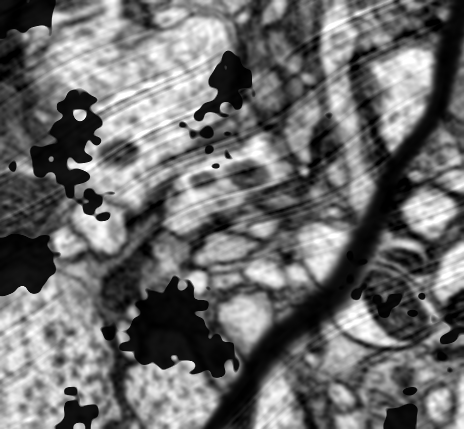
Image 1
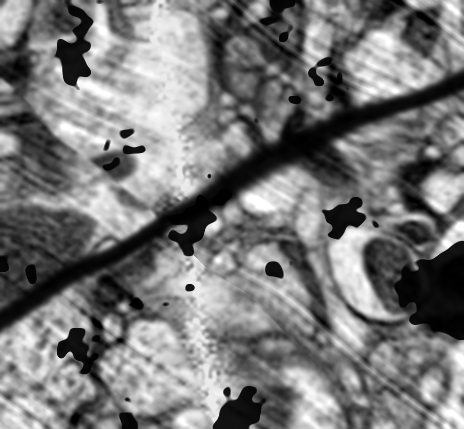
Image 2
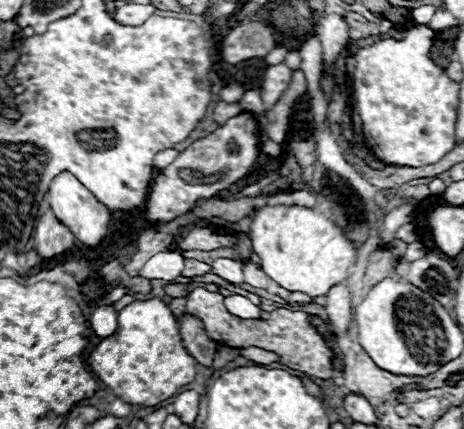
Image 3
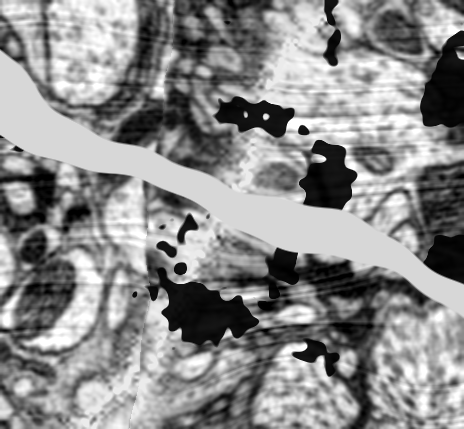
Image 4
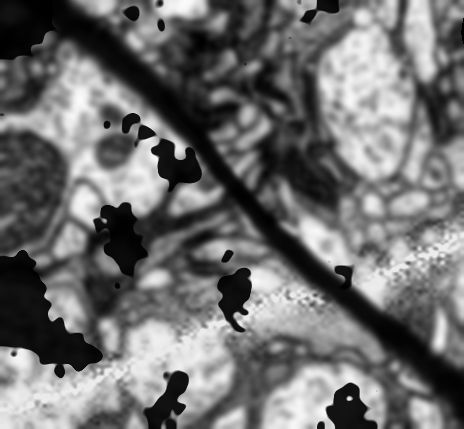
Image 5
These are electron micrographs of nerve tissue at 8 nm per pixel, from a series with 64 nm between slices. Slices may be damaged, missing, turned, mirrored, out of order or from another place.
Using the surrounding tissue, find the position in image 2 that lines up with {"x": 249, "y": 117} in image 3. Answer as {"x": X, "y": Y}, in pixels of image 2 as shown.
{"x": 246, "y": 126}

